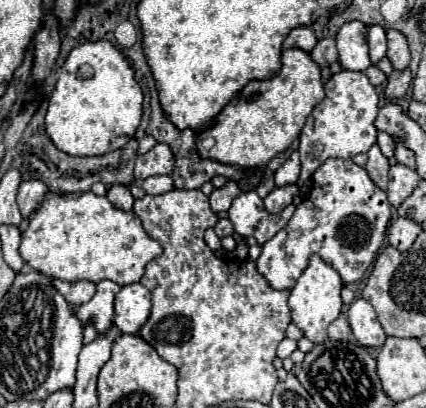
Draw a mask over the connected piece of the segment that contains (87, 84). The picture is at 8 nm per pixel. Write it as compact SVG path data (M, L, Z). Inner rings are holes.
M86 41L72 49L62 65L48 103L46 133L68 155L104 155L132 139L142 121L142 101L132 61L110 41Z

